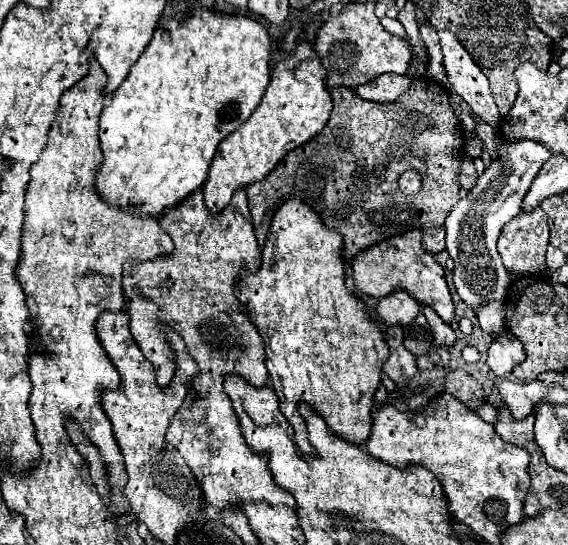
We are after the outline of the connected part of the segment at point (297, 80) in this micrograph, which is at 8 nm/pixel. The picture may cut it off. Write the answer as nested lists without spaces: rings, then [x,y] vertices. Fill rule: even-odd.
[[[302,41],[296,45],[294,53],[288,59],[274,67],[270,85],[250,119],[244,121],[240,129],[230,133],[218,145],[208,179],[204,183],[206,207],[220,211],[230,203],[234,189],[262,181],[288,151],[310,141],[324,129],[330,111],[332,97],[326,87],[326,69],[322,67],[322,61],[312,45],[308,41]]]

